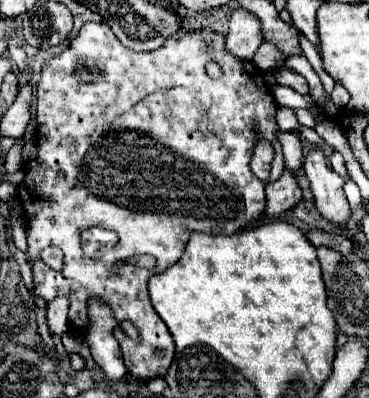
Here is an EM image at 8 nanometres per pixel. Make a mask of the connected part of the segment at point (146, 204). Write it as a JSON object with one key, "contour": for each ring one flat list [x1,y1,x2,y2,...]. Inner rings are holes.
{"contour":[[87,22,65,52,45,62,37,82,35,118,39,122,39,130,35,140,39,154,23,164,25,178,17,186,17,198,23,206,27,222,27,254,33,262,33,294,45,302,51,302,57,296,69,296,69,330,81,336,87,334,89,326,89,300,97,298,99,302,107,304,113,310,115,320,131,320,141,334,141,340,135,342,129,340,119,326,113,330,113,336,117,338,125,358,127,375,137,378,139,382,165,376,173,362,175,344,167,326,163,326,163,320,151,306,147,278,153,272,163,272,181,258,191,228,193,232,233,234,251,222,251,218,247,218,243,190,239,190,239,182,235,182,235,170,247,170,255,140,267,138,275,148,269,182,281,176,285,164,277,140,277,108,279,106,269,90,265,74,253,62,227,54,225,36,213,28,181,28,167,38,159,50,133,52,117,40,109,24],[205,42,211,42,213,48,207,50],[209,60,215,60,221,66,223,76,219,80,213,80,205,74,205,64],[179,150,195,150,195,154,179,154],[59,170,65,170,63,178,57,176],[93,226,113,230,119,236,117,244,111,250,101,250,95,244,93,250,85,238,85,230],[47,246,59,246,63,250,65,262,59,272,51,270,39,260,39,252],[139,254,155,256,155,268,145,270,129,264,119,276,109,276,113,262],[155,348,163,350,163,354,155,354]]}

